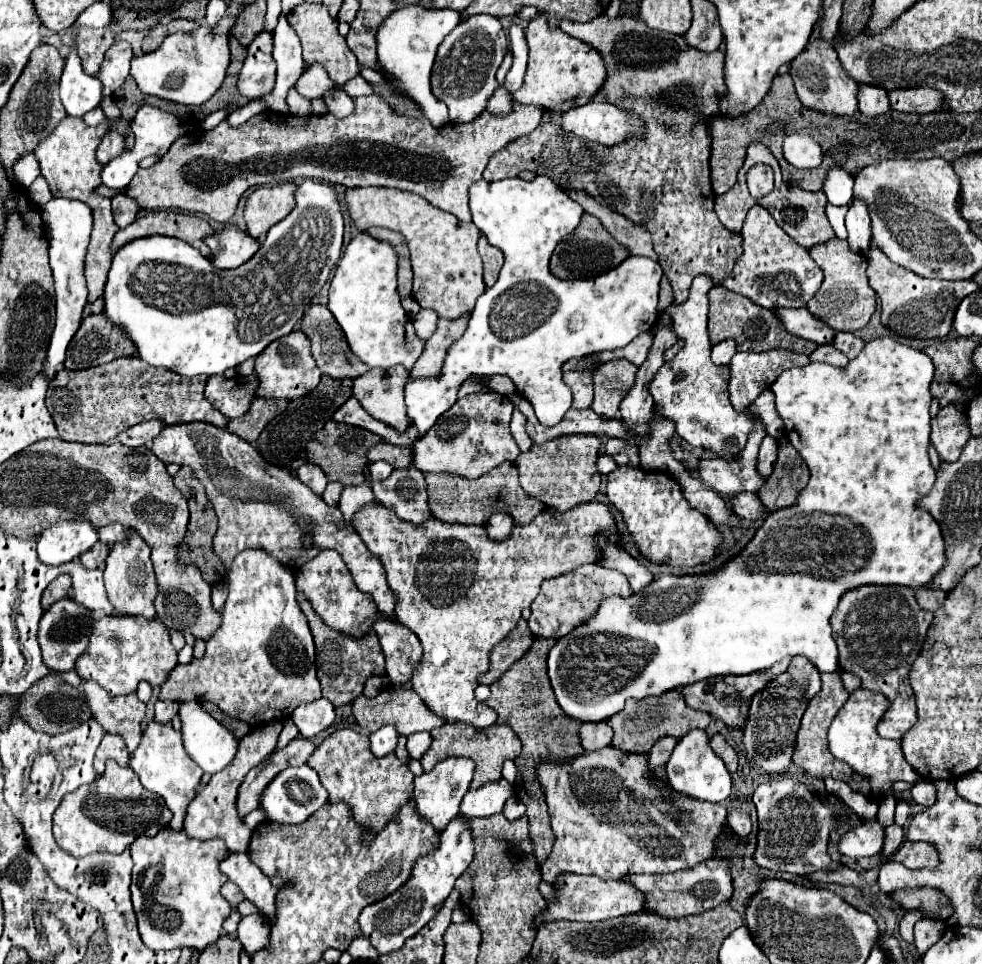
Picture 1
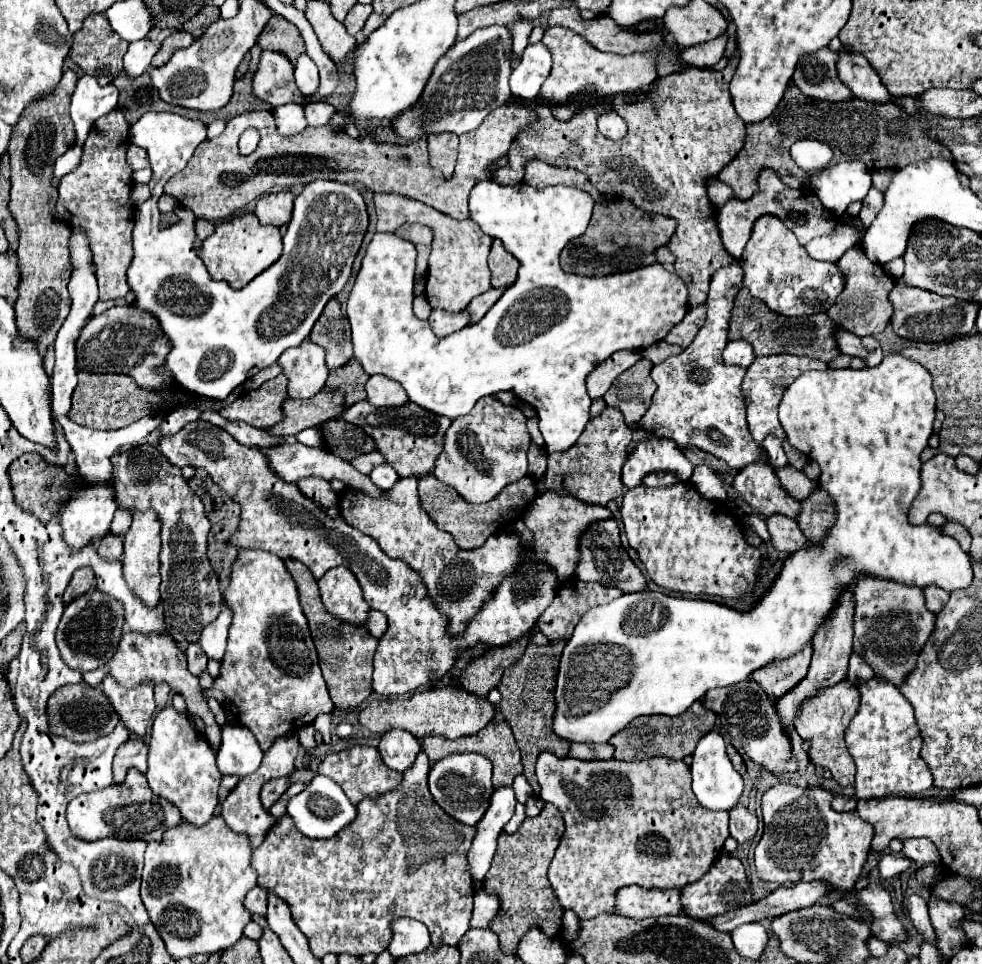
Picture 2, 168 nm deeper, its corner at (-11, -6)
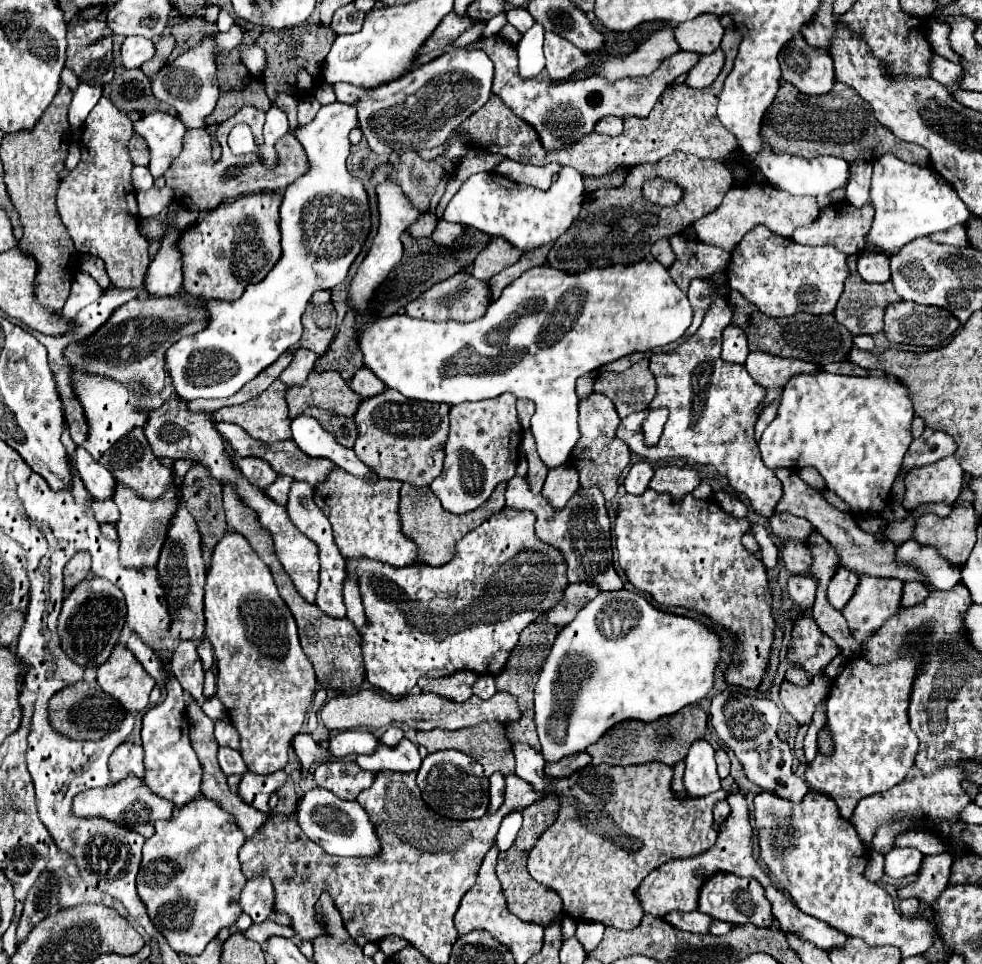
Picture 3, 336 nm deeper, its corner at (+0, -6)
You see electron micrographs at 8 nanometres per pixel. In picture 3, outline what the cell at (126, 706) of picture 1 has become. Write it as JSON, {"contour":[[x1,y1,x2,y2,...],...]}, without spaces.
{"contour":[[115,645,109,659,97,667,97,683,107,695,117,699,129,715,147,709,149,693,155,687,155,679,147,675,135,655,119,645]]}

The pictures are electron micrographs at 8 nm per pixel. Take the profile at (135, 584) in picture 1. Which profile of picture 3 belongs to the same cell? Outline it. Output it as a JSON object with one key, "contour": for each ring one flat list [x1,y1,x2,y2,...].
{"contour":[[175,479,173,491,169,491,169,495,165,495,165,499,161,499,159,503,145,501,133,495,133,491,129,491,129,487,125,487,123,483,117,483,113,501,121,511,121,517,115,527,119,533,119,561,123,567,143,569,143,567,153,567,157,563,161,545,165,541,165,527,169,527,169,515,173,513,173,499,179,499,179,483,181,481]]}

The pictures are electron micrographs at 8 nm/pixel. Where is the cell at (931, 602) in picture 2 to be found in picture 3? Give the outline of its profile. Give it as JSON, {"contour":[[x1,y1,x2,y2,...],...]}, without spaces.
{"contour":[[911,581,911,583,905,583,903,587,903,599,901,599,901,605,907,609,907,607,915,607,919,605,921,601,925,601,929,597,929,587,925,587,925,583,917,583,917,581]]}

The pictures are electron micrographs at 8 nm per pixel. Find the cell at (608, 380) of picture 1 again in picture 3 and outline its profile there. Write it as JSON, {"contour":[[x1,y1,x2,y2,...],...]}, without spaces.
{"contour":[[641,359,633,363,627,371,601,373,593,389,595,393,607,395,615,403,615,409,621,419,631,413,645,411,655,395,655,379,647,367,649,361]]}

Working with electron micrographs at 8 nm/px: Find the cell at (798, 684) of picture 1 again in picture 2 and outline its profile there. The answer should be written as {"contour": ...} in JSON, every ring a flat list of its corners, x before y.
{"contour":[[848,587,848,591,844,591,844,595,840,595,840,607,836,607,836,611,832,613,832,627,828,631,818,631,816,639,812,639,814,655,812,655,808,675,790,693,786,693,782,699,776,701,776,709,778,709,784,729,788,723,794,723,796,705,800,701,814,695,818,689,836,685,848,677,848,659,852,655,852,615,854,615,854,599,852,599,852,589]]}

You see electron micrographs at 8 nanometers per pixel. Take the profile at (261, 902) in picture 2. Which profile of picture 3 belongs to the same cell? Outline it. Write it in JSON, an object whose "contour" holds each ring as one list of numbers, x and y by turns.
{"contour":[[257,877,247,881,241,893,241,909,253,919,253,923,261,923,269,917,273,909,273,885,265,877]]}

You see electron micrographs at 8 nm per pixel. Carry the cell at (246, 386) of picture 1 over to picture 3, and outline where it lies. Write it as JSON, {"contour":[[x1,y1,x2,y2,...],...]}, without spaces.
{"contour":[[277,379,265,389,259,397,243,403,243,405,233,405,233,407,223,407,213,413,215,421,227,421,227,423,237,423,241,425,253,439,261,439,263,443,273,443,273,441,283,441,291,439,289,435,289,415,287,415,287,403,285,403,285,391,287,387]]}

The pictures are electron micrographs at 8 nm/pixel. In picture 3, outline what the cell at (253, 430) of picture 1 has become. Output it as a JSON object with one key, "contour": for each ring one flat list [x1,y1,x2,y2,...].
{"contour":[[313,371,305,387,287,389,285,399,289,405,289,419,295,419,307,407,319,407,351,417,355,415,361,403,359,395,353,395,351,399,351,387,341,379,337,371,325,371,325,373]]}

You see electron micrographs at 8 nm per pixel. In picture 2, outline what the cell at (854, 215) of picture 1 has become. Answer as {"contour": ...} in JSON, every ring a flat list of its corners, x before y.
{"contour":[[872,187,868,191,868,195,864,197,864,201,862,201,862,211,858,215,860,221,864,223,864,227,870,227,872,219,876,219,880,209,882,209,882,193,876,187]]}

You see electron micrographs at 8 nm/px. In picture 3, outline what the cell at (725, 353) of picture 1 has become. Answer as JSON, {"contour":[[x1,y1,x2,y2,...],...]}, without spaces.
{"contour":[[729,325,723,331,723,351,721,351,721,359,727,363,745,363,749,355,749,347,747,347,747,339,745,333,739,327]]}

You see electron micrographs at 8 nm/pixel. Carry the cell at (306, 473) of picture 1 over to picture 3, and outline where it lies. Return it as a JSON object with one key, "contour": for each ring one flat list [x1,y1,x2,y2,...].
{"contour":[[279,475,279,479,273,483,273,487,267,487,265,493,267,493,271,499,275,499,279,505,285,505,291,485,293,485,293,479,289,479,287,475]]}

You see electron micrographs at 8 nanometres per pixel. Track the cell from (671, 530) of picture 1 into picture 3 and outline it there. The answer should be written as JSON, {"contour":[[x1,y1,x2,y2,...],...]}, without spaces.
{"contour":[[647,489,643,495,625,493,619,499,619,513,615,519,619,565,627,579,639,589,649,593,661,605,681,605,701,611,713,621,721,623,739,635,739,669,727,671,727,683,741,685,745,689,757,687,767,667,767,655,773,643,775,619,771,613,771,587,767,581,765,565,753,553,741,545,741,537,747,533,749,521,737,519,725,513,715,501,699,501,691,493,679,503,669,493,657,493]]}

